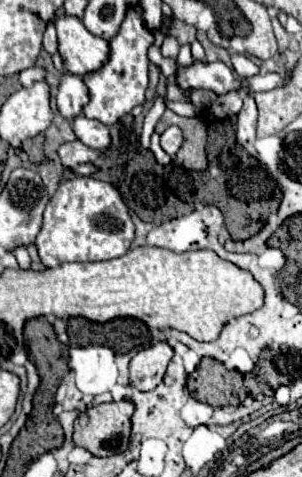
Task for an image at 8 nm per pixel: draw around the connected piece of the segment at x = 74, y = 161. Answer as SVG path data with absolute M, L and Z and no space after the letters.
M71 141L71 143L63 143L59 147L59 159L61 159L61 165L67 167L67 169L75 169L77 165L83 165L83 163L91 163L93 159L99 157L99 151L93 151L89 147L85 147L81 141Z

